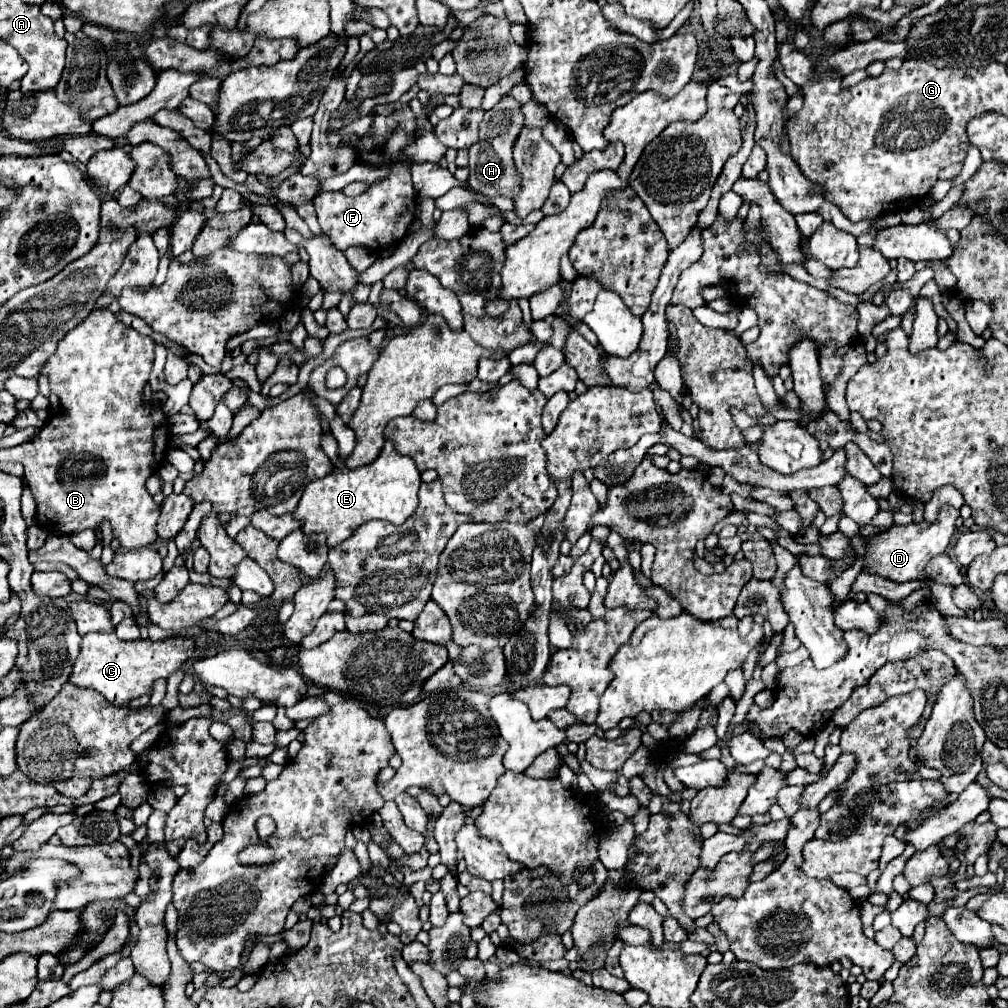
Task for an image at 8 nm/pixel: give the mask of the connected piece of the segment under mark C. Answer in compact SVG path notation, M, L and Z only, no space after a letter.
M89 632L81 638L81 650L79 658L73 664L73 672L69 676L69 682L81 688L95 688L101 692L113 706L123 706L129 700L151 692L151 684L157 678L167 678L169 674L177 672L189 658L193 658L195 642L189 638L167 638L161 642L151 642L151 640L119 640L115 632Z

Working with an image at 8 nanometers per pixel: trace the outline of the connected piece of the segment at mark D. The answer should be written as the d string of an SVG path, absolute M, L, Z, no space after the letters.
M943 506L939 510L939 516L933 522L921 520L921 522L909 522L905 526L893 526L891 530L887 530L885 534L877 534L875 538L871 538L871 542L867 542L867 550L865 550L865 568L869 568L871 574L879 574L883 578L895 580L895 582L909 582L909 580L919 580L923 584L927 584L927 588L931 590L931 598L933 598L933 606L941 612L941 614L957 614L957 616L965 616L965 612L961 608L957 608L951 600L951 586L935 586L931 582L931 578L925 574L925 566L931 558L939 556L941 552L945 552L947 544L951 542L951 536L955 534L957 522L959 518L959 510L955 510L953 506Z

